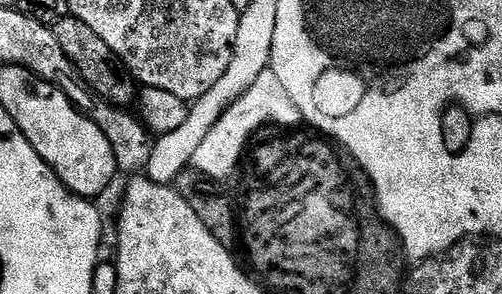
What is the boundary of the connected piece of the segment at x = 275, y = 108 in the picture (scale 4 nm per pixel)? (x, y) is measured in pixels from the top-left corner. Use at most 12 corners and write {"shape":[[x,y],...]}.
{"shape":[[262,70],[222,113],[192,161],[225,181],[253,134],[302,122],[299,105]]}

